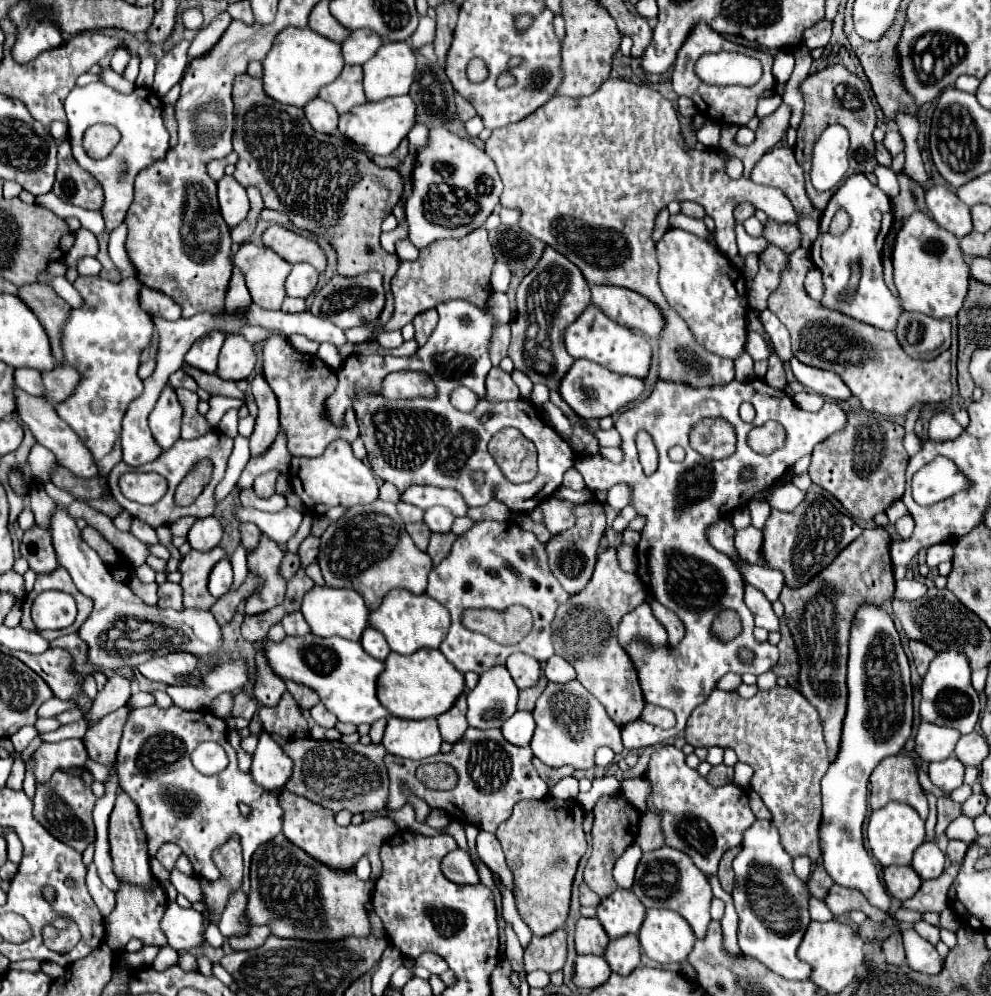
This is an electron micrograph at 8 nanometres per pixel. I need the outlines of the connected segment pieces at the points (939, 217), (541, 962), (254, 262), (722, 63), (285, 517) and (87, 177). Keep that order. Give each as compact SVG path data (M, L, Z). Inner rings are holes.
M933 185L925 193L925 203L927 203L929 215L945 231L951 231L959 239L965 237L967 233L971 233L973 225L971 225L969 207L963 205L963 201L959 201L955 191L951 191L949 187Z
M563 927L541 939L533 937L525 951L527 973L535 969L555 973L563 969L565 961L567 961L567 931Z
M243 243L235 253L235 265L243 271L251 299L263 309L281 309L285 279L291 265L261 243Z
M743 53L705 55L695 63L695 73L711 85L755 85L763 73L755 57Z
M239 507L237 517L241 519L241 522L257 523L257 527L269 539L273 539L279 547L283 547L295 535L295 531L301 525L301 513L291 509L291 507L285 507L277 513L263 513L263 511L257 511L257 509Z
M69 137L61 141L57 159L59 167L53 193L65 203L99 211L103 205L103 189L99 181L95 181L95 177L91 177L91 173L79 167L79 163L73 159Z

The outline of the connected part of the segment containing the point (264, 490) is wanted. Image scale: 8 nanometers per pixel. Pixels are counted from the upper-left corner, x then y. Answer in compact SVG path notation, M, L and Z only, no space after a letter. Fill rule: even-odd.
M263 473L255 479L255 491L259 497L271 497L275 493L275 483L277 483L279 473Z

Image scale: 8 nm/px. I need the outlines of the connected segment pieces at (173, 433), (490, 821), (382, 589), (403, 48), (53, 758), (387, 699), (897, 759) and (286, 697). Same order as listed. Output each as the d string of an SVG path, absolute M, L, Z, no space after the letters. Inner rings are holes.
M165 387L157 399L157 405L149 413L151 433L163 449L173 447L173 443L179 439L181 417L183 417L183 407L179 405L175 391Z
M469 727L465 735L453 745L451 753L439 753L435 757L429 757L425 760L413 761L395 757L395 755L385 755L385 765L389 771L391 787L389 787L389 809L397 811L407 803L407 795L403 795L403 789L411 791L415 797L423 799L431 809L441 809L445 811L451 819L475 825L483 831L495 833L499 823L507 821L511 817L511 811L517 801L523 799L541 799L549 793L547 783L537 775L537 769L531 763L533 753L531 747L515 747L511 745L501 729L475 729ZM444 762L455 767L459 783L449 789L449 791L433 791L427 789L417 777L415 769L421 764Z
M381 499L369 505L351 507L339 521L331 523L321 537L319 565L329 587L347 587L361 593L369 609L377 609L383 597L397 587L411 593L425 593L427 575L433 569L431 557L419 551L405 531L395 503Z
M405 41L385 43L377 55L363 65L367 99L381 101L409 93L409 87L415 79L415 69L415 53Z
M65 739L59 743L43 743L33 753L37 765L35 765L35 779L39 783L49 781L51 773L55 769L71 769L71 767L83 767L87 759L87 749L81 739Z
M419 649L413 655L391 653L385 671L377 681L377 697L381 705L403 719L429 719L447 713L455 701L467 691L465 677L443 657L439 649Z
M893 755L883 759L871 775L871 809L881 809L891 801L911 805L921 819L927 819L929 805L925 791L917 781L917 765L909 755Z
M283 693L281 701L275 707L261 707L259 719L263 723L263 729L271 735L281 735L285 739L297 739L309 735L307 721L289 693Z

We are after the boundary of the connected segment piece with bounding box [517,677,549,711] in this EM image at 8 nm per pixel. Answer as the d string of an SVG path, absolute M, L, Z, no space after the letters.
M541 677L539 679L539 683L535 685L535 687L529 687L529 689L523 689L521 691L521 695L519 695L519 703L517 703L517 709L519 711L533 711L533 707L535 707L535 701L539 699L539 695L543 693L543 689L547 687L547 679L545 677Z

